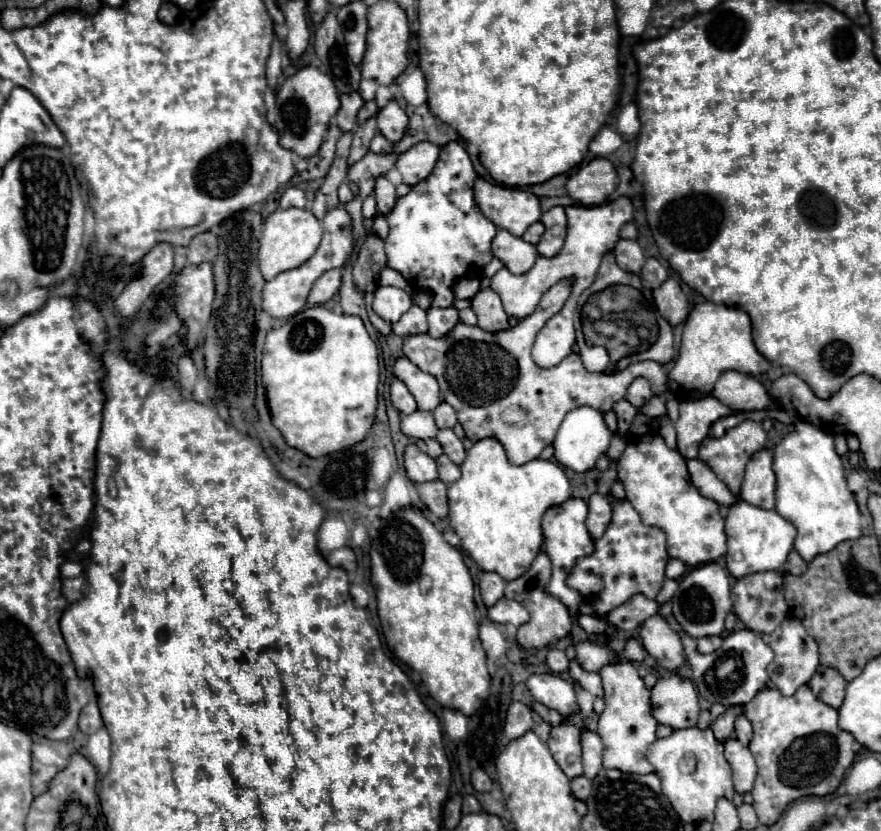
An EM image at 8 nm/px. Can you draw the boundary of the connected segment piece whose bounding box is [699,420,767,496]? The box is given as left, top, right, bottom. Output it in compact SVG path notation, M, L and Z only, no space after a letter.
M743 420L741 424L737 424L735 428L727 430L723 438L707 438L703 444L701 444L701 450L699 450L699 460L707 462L711 466L711 470L731 488L731 492L737 496L739 494L739 488L741 488L741 482L743 482L743 474L745 474L745 464L747 460L759 452L763 446L765 446L765 440L767 440L767 434L765 430L761 428L759 422L755 420Z

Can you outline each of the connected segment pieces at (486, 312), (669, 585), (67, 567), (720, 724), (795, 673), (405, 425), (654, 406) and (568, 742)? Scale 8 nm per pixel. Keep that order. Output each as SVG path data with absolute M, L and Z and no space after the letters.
M491 288L479 290L475 294L475 298L471 300L473 304L473 312L477 314L479 320L479 328L487 330L487 332L499 332L499 330L509 330L509 316L503 310L501 298L499 294L495 294Z
M665 580L661 592L657 594L655 600L657 600L659 604L665 604L665 602L669 602L669 600L675 596L675 592L677 592L677 580Z
M67 560L67 562L63 562L63 566L61 566L61 576L63 576L63 578L83 576L83 572L85 572L85 566L83 566L81 562L77 562L77 560Z
M737 704L737 706L729 706L715 722L713 722L713 732L715 732L715 738L719 742L731 738L733 734L733 722L737 716L741 716L745 712L745 706L743 704Z
M787 618L783 624L779 624L779 628L775 628L775 632L771 634L771 650L775 652L775 660L769 664L767 672L769 678L773 680L773 684L777 686L777 690L783 696L793 696L797 692L797 688L801 684L807 684L811 680L811 676L815 674L817 666L819 666L819 652L817 652L817 642L807 636L801 620L797 618Z
M417 410L413 414L403 414L401 416L401 430L405 436L409 438L421 438L421 440L427 440L427 438L435 438L439 428L433 420L433 414L431 412L423 412L423 410Z
M653 396L653 398L651 398L651 400L641 408L641 412L643 412L645 416L649 416L649 418L659 418L659 416L667 414L665 400L663 400L661 396Z
M583 714L569 716L571 724L561 724L551 730L549 748L555 762L569 778L577 778L583 774L581 766L581 744L579 744L579 728L583 728Z

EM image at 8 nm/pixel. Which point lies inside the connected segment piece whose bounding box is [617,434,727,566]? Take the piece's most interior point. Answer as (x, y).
(656, 480)

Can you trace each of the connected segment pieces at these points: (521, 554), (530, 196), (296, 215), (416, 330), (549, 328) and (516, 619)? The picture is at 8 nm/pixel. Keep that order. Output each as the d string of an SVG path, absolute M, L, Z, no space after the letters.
M485 438L467 450L461 472L463 476L453 482L447 492L453 530L479 568L497 572L505 580L519 578L541 550L541 518L545 510L571 498L571 486L563 468L557 462L541 458L513 466L503 446L495 438Z
M483 178L475 182L475 202L489 222L515 236L523 236L541 218L539 198L533 192L507 188Z
M287 208L287 210L275 210L263 224L263 236L259 246L259 268L263 272L265 280L273 280L279 272L297 268L305 264L317 250L321 242L321 222L309 212L299 208Z
M413 304L399 322L393 324L393 334L397 336L413 336L413 334L423 334L427 332L427 312Z
M559 310L537 334L537 342L533 346L533 360L541 368L551 368L559 364L565 356L571 354L571 346L575 342L575 330L563 328L563 310Z
M501 598L489 608L489 620L497 622L497 624L521 626L529 620L529 616L527 616L527 610L519 602L509 600L509 598Z

